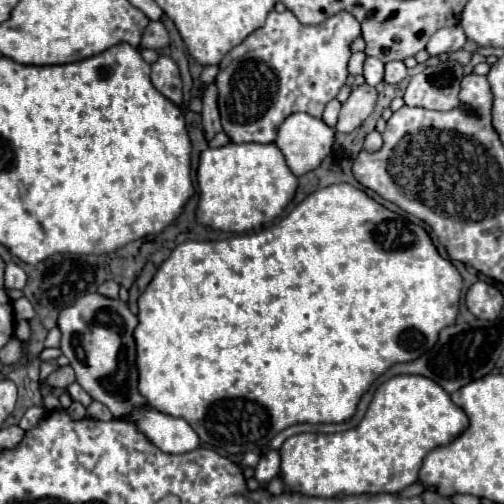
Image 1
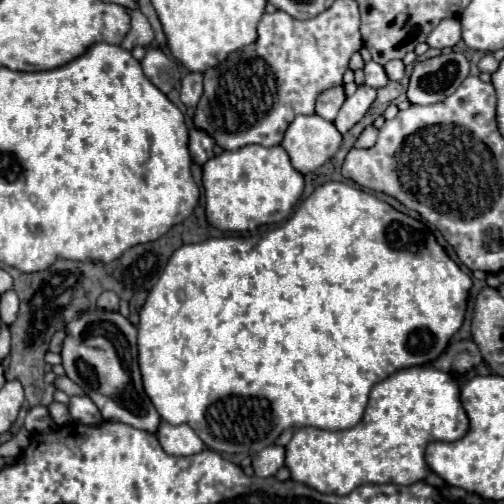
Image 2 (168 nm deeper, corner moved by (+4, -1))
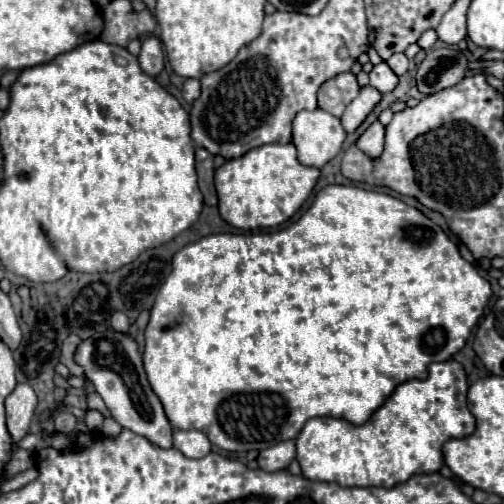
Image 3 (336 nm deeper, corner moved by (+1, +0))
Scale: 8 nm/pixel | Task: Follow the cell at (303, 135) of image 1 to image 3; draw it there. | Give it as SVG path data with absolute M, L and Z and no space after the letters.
M299 111L293 119L293 145L303 165L323 167L341 151L343 141L341 121L327 111Z

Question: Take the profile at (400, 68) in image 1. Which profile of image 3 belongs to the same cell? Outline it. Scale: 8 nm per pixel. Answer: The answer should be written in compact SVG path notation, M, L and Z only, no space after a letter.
M395 53L391 55L391 59L387 59L387 65L393 69L395 75L405 75L409 67L409 59L405 57L405 53Z

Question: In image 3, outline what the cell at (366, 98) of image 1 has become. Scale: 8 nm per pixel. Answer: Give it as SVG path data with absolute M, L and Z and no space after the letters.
M361 87L359 95L347 105L343 117L341 117L341 123L343 123L343 129L347 133L353 133L363 121L365 117L373 111L373 107L381 101L381 93L375 91L373 87Z

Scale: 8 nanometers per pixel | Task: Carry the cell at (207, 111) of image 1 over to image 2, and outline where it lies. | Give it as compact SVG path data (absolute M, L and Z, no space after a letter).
M200 128L190 130L190 154L192 154L196 164L202 166L206 160L210 160L214 156L212 148L214 148L214 138L212 136L208 136Z

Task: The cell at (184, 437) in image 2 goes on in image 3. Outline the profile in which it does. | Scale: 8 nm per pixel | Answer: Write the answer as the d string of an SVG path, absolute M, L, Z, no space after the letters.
M175 431L173 447L191 459L201 459L211 453L211 443L201 431Z

